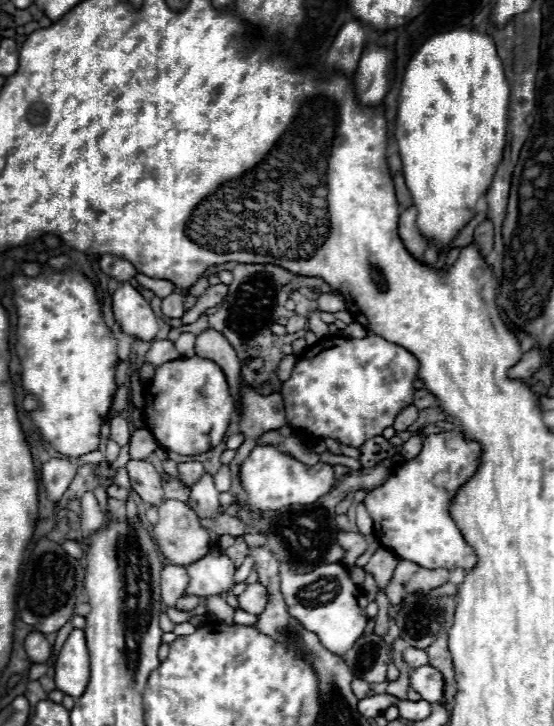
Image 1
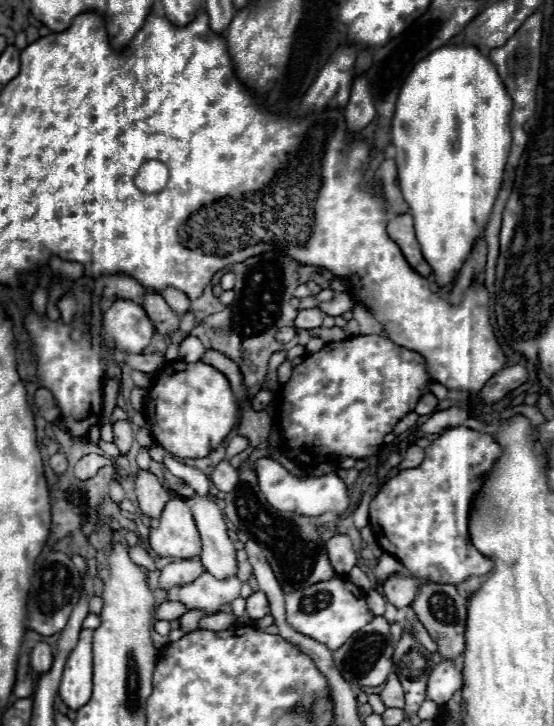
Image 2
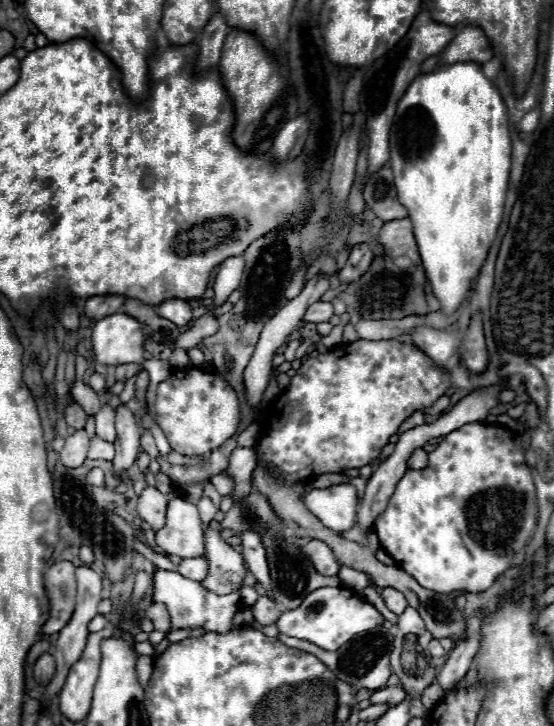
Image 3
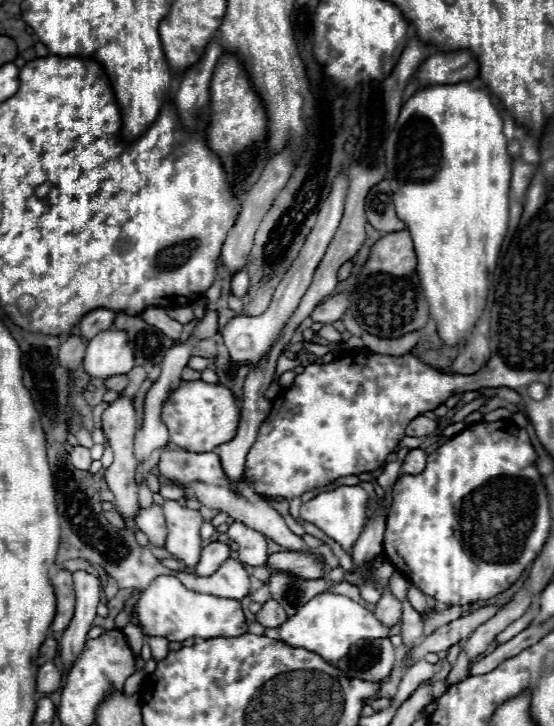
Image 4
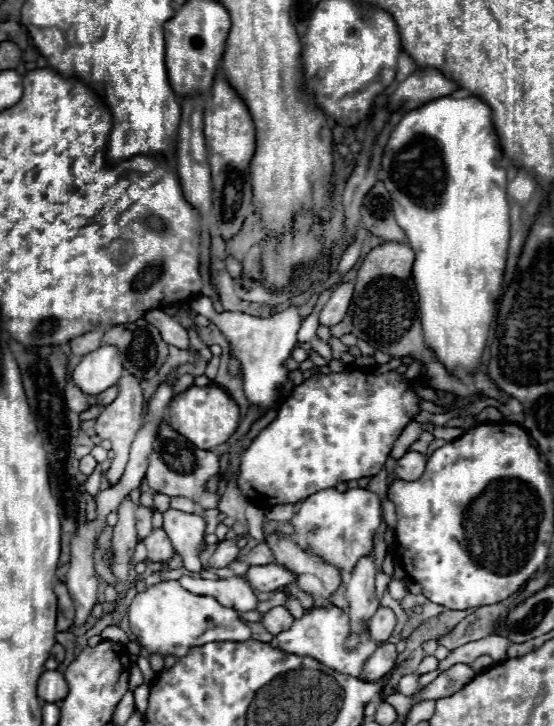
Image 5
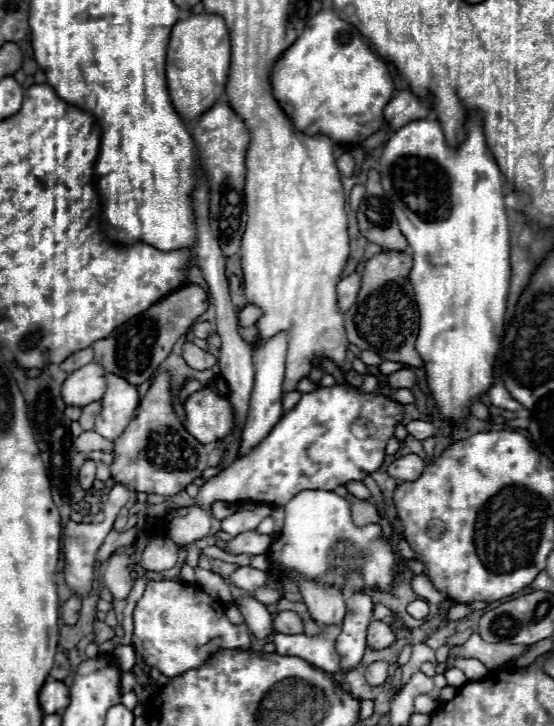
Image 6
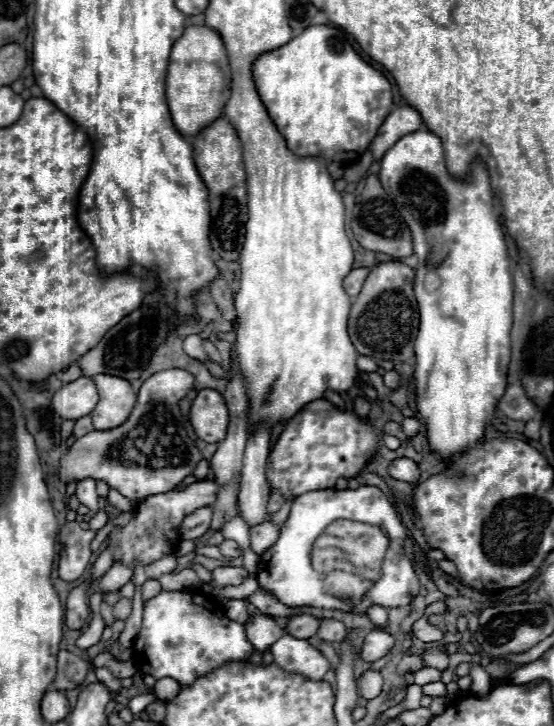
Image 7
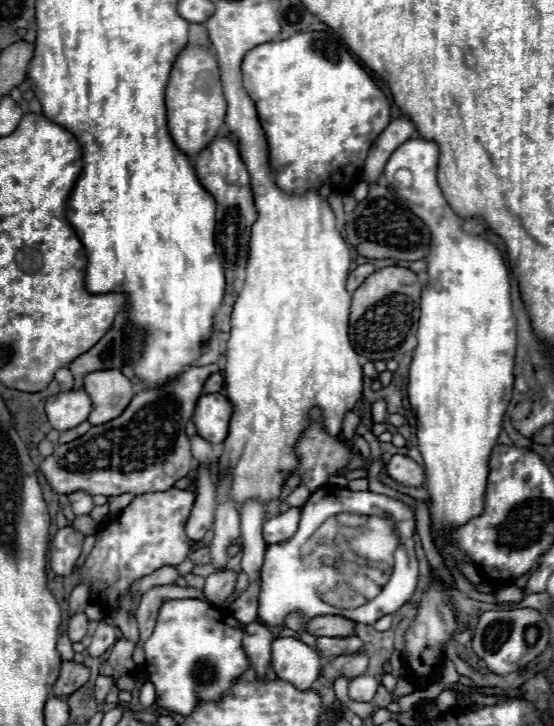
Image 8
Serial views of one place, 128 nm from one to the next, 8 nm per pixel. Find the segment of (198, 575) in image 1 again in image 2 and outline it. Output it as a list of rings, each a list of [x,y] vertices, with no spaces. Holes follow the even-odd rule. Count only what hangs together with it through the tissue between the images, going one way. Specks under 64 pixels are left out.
[[[202,572],[192,584],[172,588],[168,592],[168,600],[176,600],[188,606],[188,610],[204,610],[206,614],[220,612],[222,604],[232,602],[240,596],[242,582],[238,576],[214,578],[210,572]]]

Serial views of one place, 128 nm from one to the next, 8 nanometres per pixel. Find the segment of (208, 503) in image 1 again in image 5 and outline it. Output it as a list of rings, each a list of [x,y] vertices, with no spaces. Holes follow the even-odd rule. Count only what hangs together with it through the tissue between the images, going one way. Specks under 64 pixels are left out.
[[[182,576],[178,582],[188,592],[200,594],[200,596],[212,596],[212,598],[220,600],[220,604],[236,608],[238,612],[256,610],[258,600],[244,576],[228,576],[228,578],[218,580]]]

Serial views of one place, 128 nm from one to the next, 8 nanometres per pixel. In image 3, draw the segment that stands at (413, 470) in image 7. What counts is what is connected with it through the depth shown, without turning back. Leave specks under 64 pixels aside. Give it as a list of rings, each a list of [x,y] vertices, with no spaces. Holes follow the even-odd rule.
[[[422,448],[414,450],[414,454],[412,454],[410,460],[408,460],[408,468],[410,468],[410,470],[420,470],[420,468],[424,468],[426,464],[428,464],[428,454],[426,454]]]

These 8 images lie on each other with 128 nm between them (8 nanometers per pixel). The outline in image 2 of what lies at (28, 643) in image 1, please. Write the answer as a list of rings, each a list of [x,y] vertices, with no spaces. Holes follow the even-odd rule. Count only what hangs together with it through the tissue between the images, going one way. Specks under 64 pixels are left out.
[[[38,642],[38,644],[32,648],[30,666],[32,666],[38,674],[44,674],[44,672],[50,670],[50,666],[52,666],[52,648],[50,648],[46,642]]]

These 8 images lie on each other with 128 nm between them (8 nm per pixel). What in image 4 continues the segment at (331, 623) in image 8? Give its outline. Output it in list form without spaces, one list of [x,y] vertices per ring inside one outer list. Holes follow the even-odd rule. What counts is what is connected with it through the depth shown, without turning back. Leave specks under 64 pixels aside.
[[[268,600],[262,604],[260,612],[256,614],[256,620],[264,626],[264,628],[278,628],[280,624],[284,624],[284,620],[288,618],[288,614],[284,612],[284,608],[280,608],[280,604],[276,604],[274,600]]]

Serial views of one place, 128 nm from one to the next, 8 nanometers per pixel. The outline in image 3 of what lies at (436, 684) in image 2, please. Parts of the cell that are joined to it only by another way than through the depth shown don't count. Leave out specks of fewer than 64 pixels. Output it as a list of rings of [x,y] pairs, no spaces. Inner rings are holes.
[[[468,638],[468,640],[460,642],[458,646],[452,648],[452,652],[448,654],[446,664],[442,666],[442,670],[440,670],[438,678],[436,678],[444,692],[452,690],[466,676],[466,672],[470,670],[474,654],[478,652],[478,648],[480,648],[478,638]]]

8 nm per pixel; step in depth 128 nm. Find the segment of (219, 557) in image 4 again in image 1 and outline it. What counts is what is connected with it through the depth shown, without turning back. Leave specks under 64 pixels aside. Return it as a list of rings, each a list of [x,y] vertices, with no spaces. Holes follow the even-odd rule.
[[[166,566],[162,570],[162,602],[168,608],[176,608],[176,602],[184,596],[188,588],[188,574],[184,566]]]

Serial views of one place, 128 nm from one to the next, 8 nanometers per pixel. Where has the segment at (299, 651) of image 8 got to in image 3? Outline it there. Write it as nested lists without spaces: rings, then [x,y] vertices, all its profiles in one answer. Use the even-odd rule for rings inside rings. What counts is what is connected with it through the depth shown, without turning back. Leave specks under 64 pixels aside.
[[[328,586],[328,588],[318,588],[318,590],[310,592],[298,608],[286,610],[276,622],[276,626],[282,634],[300,638],[300,640],[308,640],[328,652],[336,652],[336,648],[340,648],[352,636],[366,632],[370,628],[376,628],[376,624],[384,624],[382,614],[374,606],[364,602],[364,598],[360,594],[356,594],[354,590],[344,588],[344,586],[336,586],[336,588]]]

